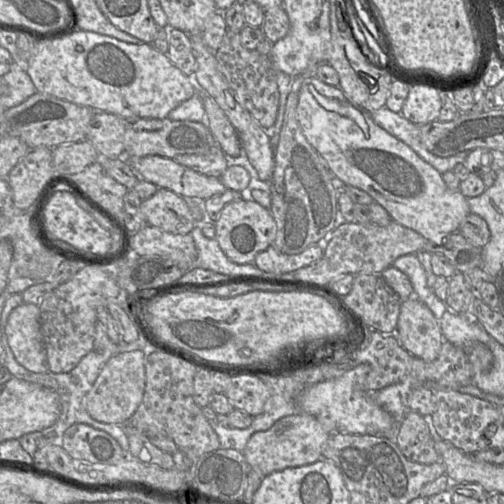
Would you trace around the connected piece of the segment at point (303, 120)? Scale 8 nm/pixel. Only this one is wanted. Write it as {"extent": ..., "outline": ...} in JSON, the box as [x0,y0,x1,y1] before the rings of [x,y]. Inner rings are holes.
{"extent":[297,78,470,244],"outline":[[[317,78],[305,80],[299,92],[297,119],[303,135],[326,161],[338,185],[349,185],[365,191],[389,213],[393,222],[414,230],[434,244],[441,244],[449,235],[458,232],[462,221],[470,214],[468,199],[460,190],[448,188],[433,166],[379,127],[373,121],[371,112],[348,99],[338,86],[327,85]]]}

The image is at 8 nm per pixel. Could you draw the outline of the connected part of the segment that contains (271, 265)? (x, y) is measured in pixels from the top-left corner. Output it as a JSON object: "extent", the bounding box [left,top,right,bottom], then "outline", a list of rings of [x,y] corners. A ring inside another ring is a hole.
{"extent":[253,243,323,274],"outline":[[[323,243],[309,246],[299,254],[288,255],[280,252],[274,245],[260,252],[253,263],[266,273],[284,274],[306,267],[323,256]]]}

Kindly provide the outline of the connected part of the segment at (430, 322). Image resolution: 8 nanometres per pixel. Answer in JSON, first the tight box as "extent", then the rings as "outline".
{"extent":[396,296,444,362],"outline":[[[415,296],[401,302],[396,337],[406,351],[425,362],[438,357],[444,342],[439,320]]]}

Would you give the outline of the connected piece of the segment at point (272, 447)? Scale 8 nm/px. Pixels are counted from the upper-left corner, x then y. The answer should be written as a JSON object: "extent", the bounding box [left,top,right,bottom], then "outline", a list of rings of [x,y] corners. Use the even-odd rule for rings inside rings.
{"extent":[243,412,330,476],"outline":[[[297,412],[278,420],[269,430],[259,431],[251,436],[243,453],[252,470],[267,476],[286,468],[315,463],[322,458],[322,447],[330,434],[316,418]]]}

